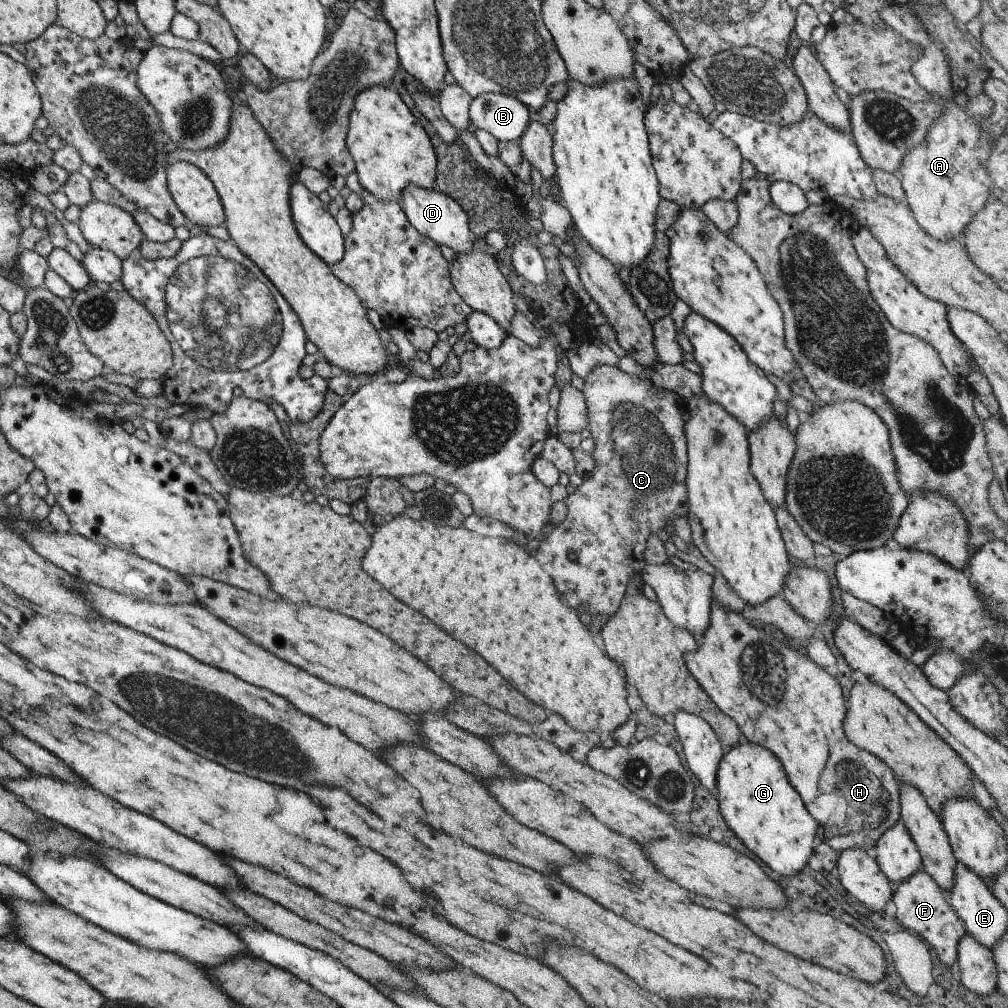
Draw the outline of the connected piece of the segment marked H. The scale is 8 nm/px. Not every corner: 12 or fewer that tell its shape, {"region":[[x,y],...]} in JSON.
{"region":[[713,599],[689,674],[777,757],[817,840],[872,852],[898,780],[836,677]]}

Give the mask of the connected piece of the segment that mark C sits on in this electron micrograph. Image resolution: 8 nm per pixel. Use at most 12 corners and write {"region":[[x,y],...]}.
{"region":[[583,379],[595,468],[538,548],[610,617],[646,540],[687,512],[680,400]]}

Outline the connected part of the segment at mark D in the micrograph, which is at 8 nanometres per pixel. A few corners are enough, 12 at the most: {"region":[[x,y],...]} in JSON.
{"region":[[407,185],[407,222],[455,254],[478,243],[460,204],[434,188]]}

